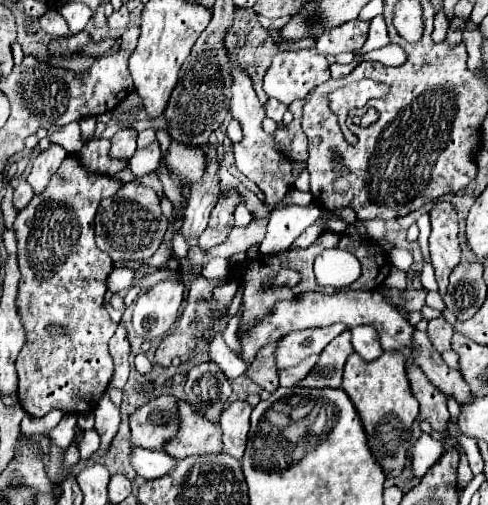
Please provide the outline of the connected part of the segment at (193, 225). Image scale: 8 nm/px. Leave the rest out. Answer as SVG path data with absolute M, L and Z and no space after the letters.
M206 148L206 156L208 156L208 166L206 166L204 180L200 184L192 186L192 194L190 194L186 212L184 212L184 228L180 228L180 232L186 238L202 234L202 230L208 224L208 216L210 216L212 208L216 206L216 200L220 194L216 150Z

